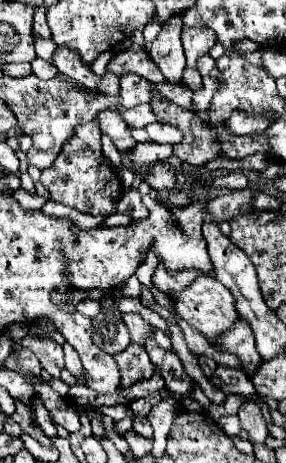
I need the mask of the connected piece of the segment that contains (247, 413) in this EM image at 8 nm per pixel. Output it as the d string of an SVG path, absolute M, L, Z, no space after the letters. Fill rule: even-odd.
M243 402L239 412L237 412L239 420L241 420L241 428L247 430L249 440L253 444L265 444L267 438L267 422L261 416L259 406L255 406L253 402Z

